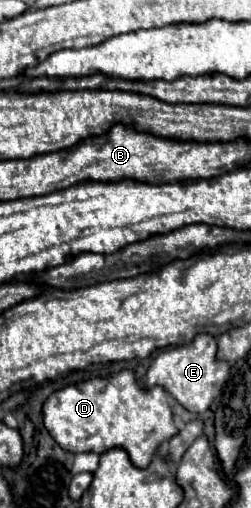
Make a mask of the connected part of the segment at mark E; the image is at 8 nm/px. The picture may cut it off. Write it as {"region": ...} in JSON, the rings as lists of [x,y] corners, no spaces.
{"region":[[[196,335],[194,341],[188,345],[162,351],[152,367],[148,369],[148,375],[144,379],[144,389],[152,389],[154,385],[164,387],[182,407],[186,407],[190,413],[202,415],[212,402],[221,395],[224,385],[229,379],[230,368],[228,363],[216,359],[216,337],[212,335]]]}

